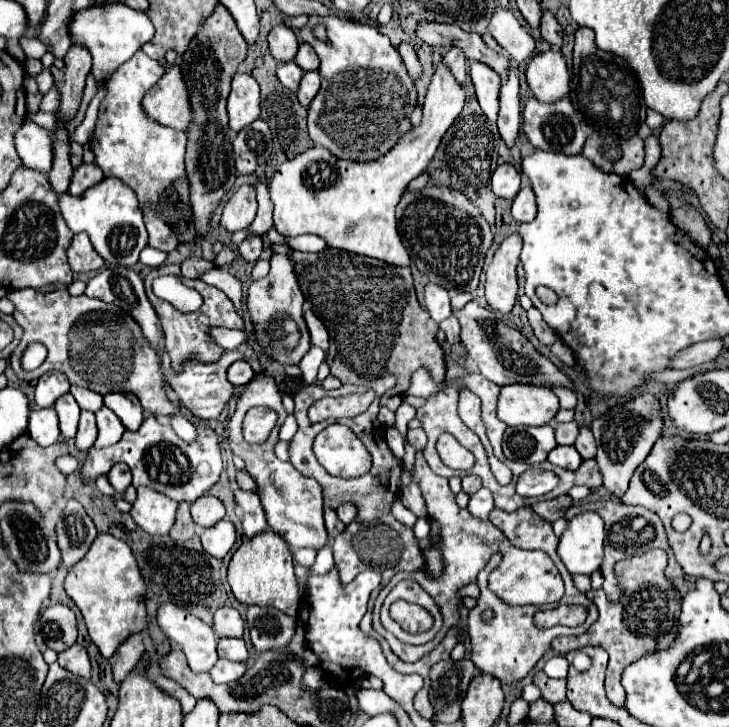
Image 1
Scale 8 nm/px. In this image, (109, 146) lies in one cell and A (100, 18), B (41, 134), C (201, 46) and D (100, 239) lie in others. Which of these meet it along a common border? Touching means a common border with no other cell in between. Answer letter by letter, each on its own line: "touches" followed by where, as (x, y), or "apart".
A: touches (120, 65)
B: apart
C: touches (185, 154)
D: touches (129, 187)

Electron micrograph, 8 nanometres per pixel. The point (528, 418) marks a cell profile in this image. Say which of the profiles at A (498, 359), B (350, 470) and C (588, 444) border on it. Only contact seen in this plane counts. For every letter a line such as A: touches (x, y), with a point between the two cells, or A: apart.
A: touches (526, 383)
B: apart
C: apart

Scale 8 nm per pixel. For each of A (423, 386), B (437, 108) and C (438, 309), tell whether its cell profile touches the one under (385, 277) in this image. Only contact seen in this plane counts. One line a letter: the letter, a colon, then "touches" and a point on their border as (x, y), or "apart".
A: touches (427, 373)
B: touches (367, 256)
C: touches (430, 317)

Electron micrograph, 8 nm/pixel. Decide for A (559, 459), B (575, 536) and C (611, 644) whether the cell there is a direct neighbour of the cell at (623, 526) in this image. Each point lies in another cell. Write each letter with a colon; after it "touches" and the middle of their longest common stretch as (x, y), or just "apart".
A: apart
B: touches (604, 530)
C: touches (630, 557)

